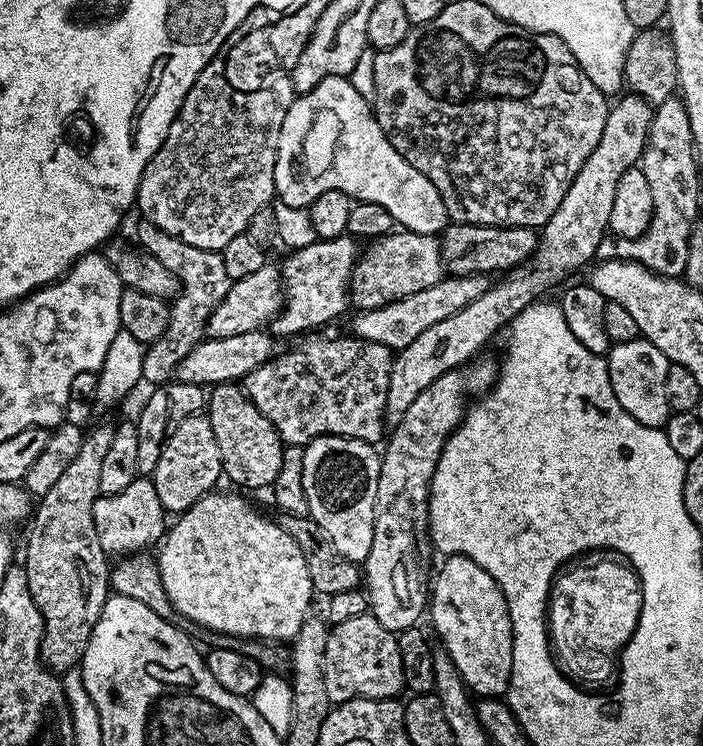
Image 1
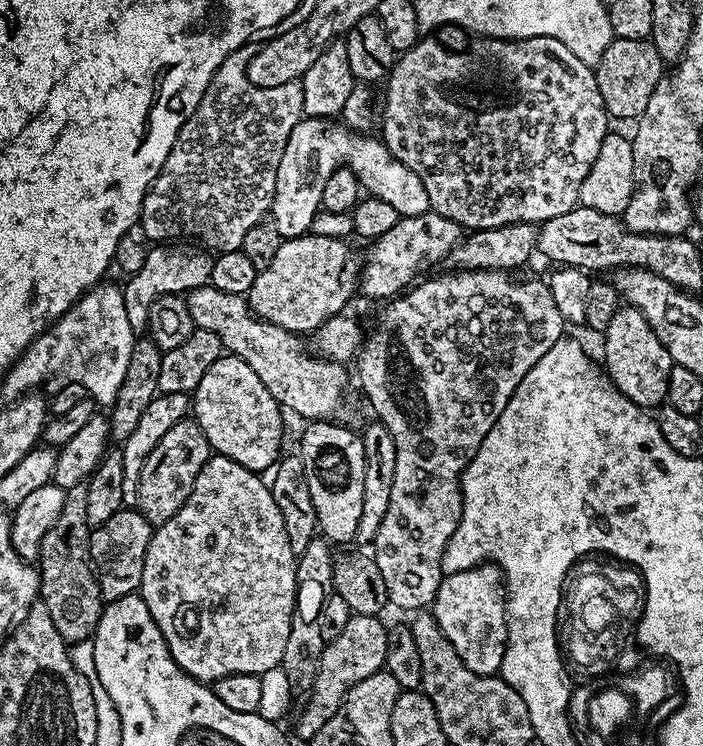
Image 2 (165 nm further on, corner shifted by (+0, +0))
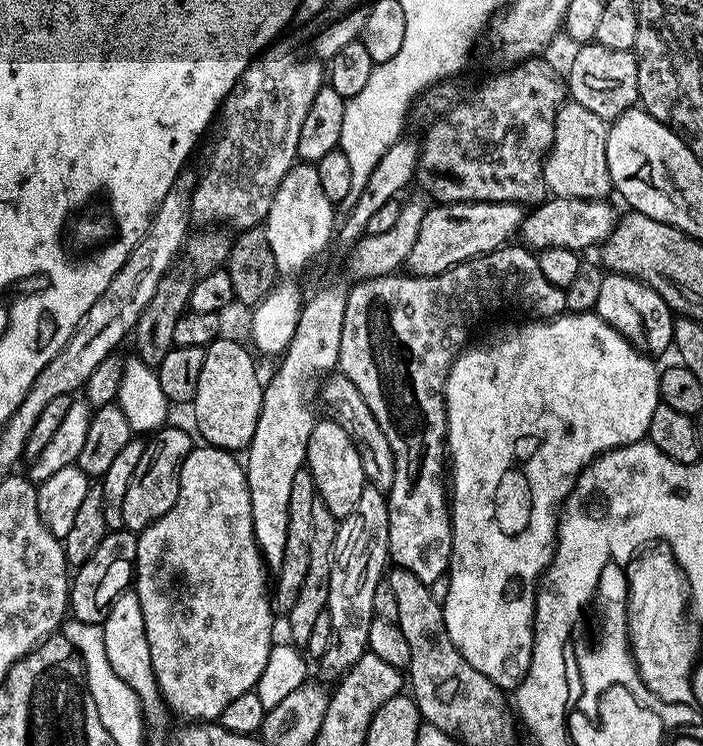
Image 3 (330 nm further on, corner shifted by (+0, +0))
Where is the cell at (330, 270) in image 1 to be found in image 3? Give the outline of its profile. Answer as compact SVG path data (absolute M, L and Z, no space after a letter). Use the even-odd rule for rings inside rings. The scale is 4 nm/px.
M514 202L437 203L429 207L426 218L422 218L422 230L418 230L418 238L410 249L407 271L413 276L442 274L455 264L503 248L511 241L508 240L511 236L519 233L525 215L525 205Z

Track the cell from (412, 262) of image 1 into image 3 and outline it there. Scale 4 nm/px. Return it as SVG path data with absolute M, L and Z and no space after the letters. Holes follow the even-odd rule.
M552 196L543 202L537 203L525 215L518 236L529 249L541 248L584 248L595 249L604 243L617 226L618 212L608 205L607 199L583 200L582 198L566 198L565 196Z

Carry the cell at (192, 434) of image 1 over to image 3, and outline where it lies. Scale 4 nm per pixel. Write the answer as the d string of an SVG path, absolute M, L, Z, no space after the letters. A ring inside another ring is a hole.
M165 426L159 429L145 443L142 459L134 469L134 478L130 478L126 498L122 498L122 522L129 532L137 534L143 532L145 528L158 522L158 518L162 518L162 514L166 514L166 510L170 510L174 502L178 502L182 462L186 462L186 458L191 454L194 441L192 441L191 431L188 433L184 428L172 427Z

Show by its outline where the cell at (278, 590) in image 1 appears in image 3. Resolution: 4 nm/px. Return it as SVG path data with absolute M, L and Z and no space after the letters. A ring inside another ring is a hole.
M196 446L186 462L182 462L180 471L180 489L178 502L158 518L138 536L138 550L136 551L136 574L134 590L138 594L138 602L142 606L142 618L146 626L146 642L150 642L150 662L154 666L156 681L160 687L160 698L176 716L181 716L184 722L216 722L219 721L222 710L226 710L229 702L239 698L241 694L253 691L258 678L262 678L262 670L266 668L266 658L270 658L270 650L274 643L272 637L272 616L274 604L270 599L270 576L266 571L264 557L256 546L254 522L250 518L250 490L244 477L244 464L236 461L233 453L211 446Z

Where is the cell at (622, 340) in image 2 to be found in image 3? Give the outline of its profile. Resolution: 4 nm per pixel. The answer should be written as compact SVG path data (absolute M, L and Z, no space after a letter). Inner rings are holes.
M619 274L605 275L602 282L602 290L598 294L598 302L594 309L596 315L600 316L614 330L618 330L633 346L653 358L660 358L667 348L673 347L672 325L674 313L672 307L661 298L650 286L646 286L641 280L635 280L633 276L622 276Z

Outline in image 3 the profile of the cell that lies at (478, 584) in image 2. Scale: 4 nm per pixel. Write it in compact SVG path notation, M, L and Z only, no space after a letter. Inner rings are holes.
M568 312L553 316L550 320L528 322L517 332L508 332L497 340L488 340L477 348L463 349L448 367L448 381L444 383L444 409L448 434L446 456L450 461L450 511L452 513L452 562L446 573L448 593L442 596L446 634L456 649L490 682L499 688L514 690L526 678L530 670L530 658L534 646L534 618L536 617L536 593L544 572L556 553L556 529L560 527L560 513L565 500L572 494L572 488L581 472L604 452L633 444L648 435L650 418L662 403L660 399L661 369L656 368L653 357L640 352L618 330L614 330L604 319L590 312Z

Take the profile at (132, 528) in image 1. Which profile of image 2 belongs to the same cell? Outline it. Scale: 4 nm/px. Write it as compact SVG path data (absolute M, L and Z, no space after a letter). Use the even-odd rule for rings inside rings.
M135 507L121 508L114 518L92 528L88 549L96 569L96 580L100 583L100 594L111 602L123 596L133 595L142 582L142 566L146 562L146 550L150 546L154 526Z

